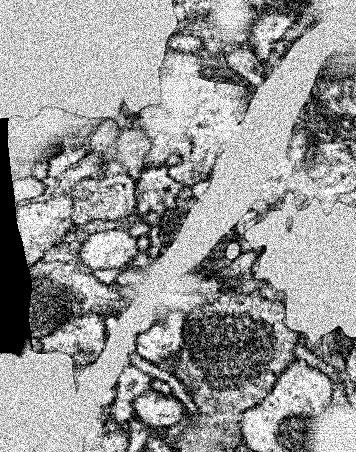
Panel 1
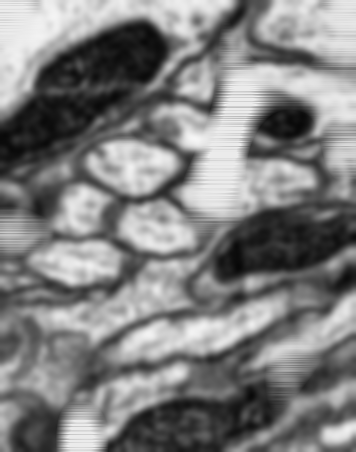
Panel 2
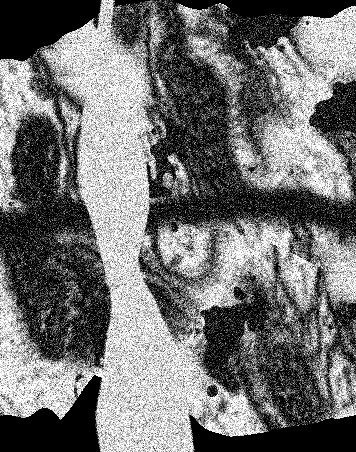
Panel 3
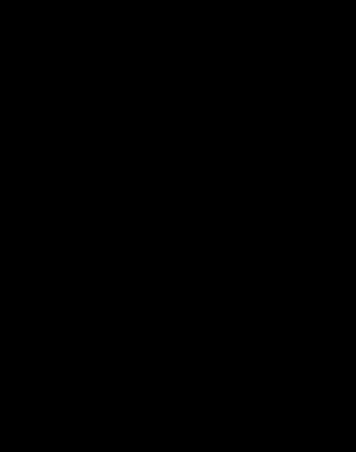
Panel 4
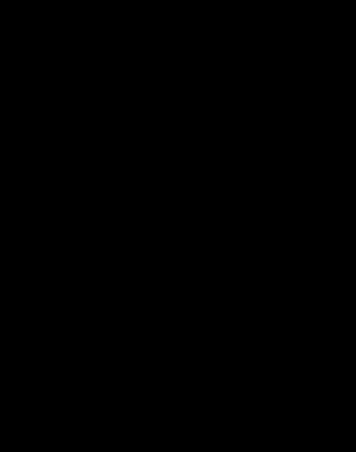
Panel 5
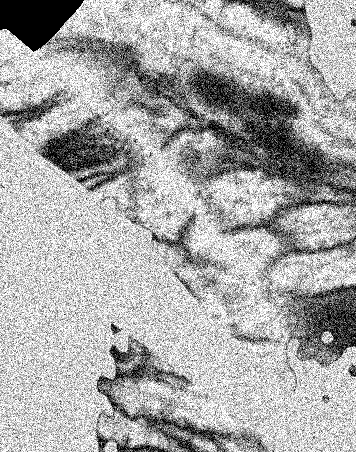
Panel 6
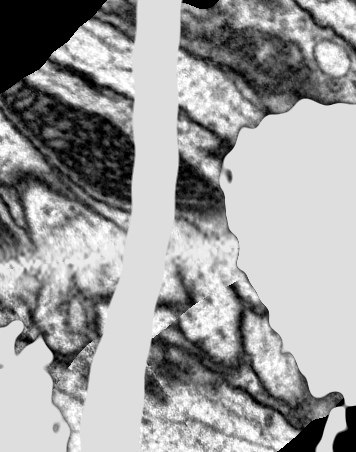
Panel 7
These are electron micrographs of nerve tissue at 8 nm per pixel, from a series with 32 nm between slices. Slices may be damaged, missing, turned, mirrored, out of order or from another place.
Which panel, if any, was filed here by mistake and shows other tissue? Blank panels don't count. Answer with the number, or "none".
1

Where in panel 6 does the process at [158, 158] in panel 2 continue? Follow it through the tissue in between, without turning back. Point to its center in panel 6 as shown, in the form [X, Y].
[246, 198]

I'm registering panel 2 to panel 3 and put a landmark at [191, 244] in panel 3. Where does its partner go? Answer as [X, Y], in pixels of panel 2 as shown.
[109, 169]

